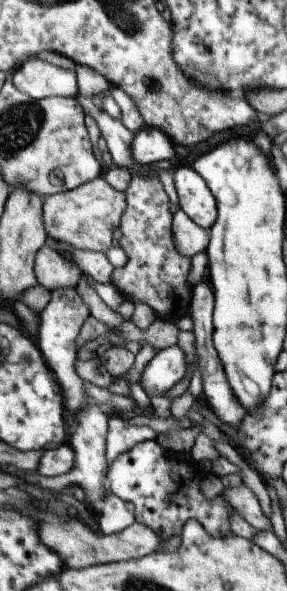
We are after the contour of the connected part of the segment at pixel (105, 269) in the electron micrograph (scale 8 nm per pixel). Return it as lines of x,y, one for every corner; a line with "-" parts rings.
69,246
72,261
96,283
109,285
114,267
105,254
94,250
83,250

